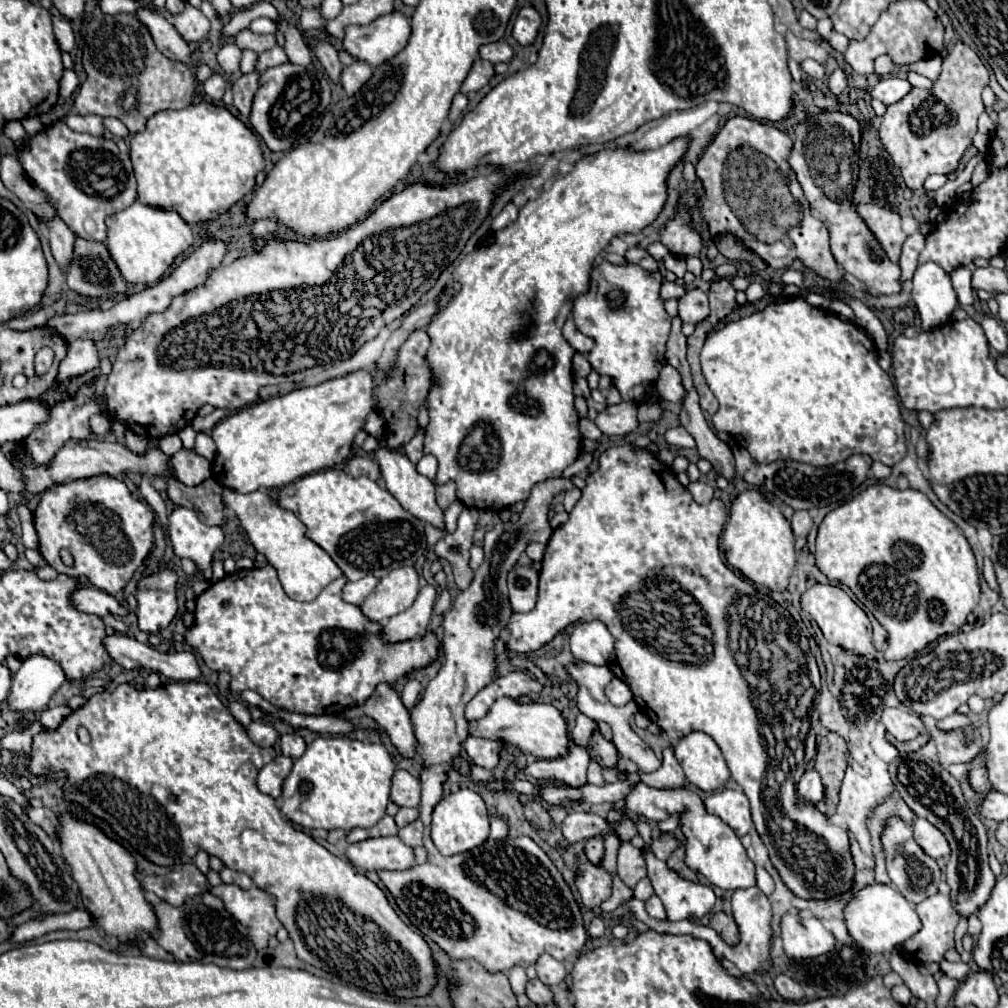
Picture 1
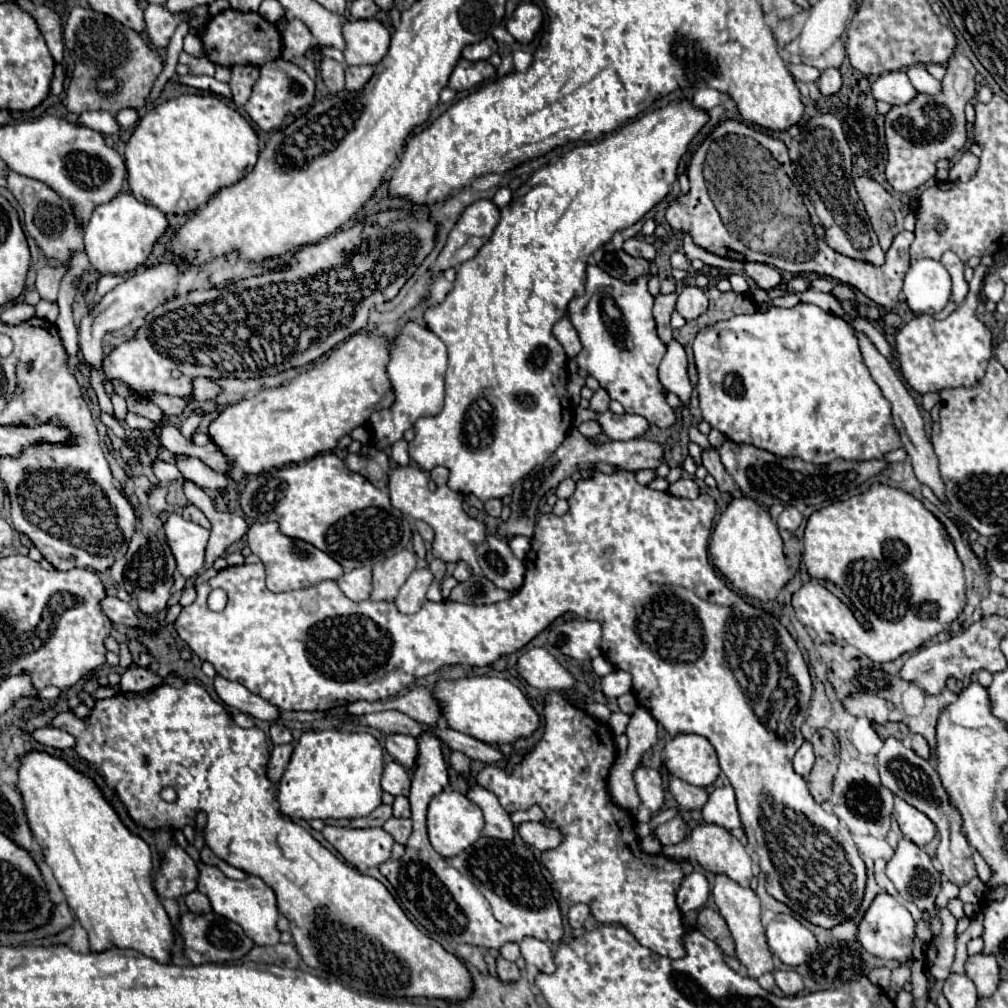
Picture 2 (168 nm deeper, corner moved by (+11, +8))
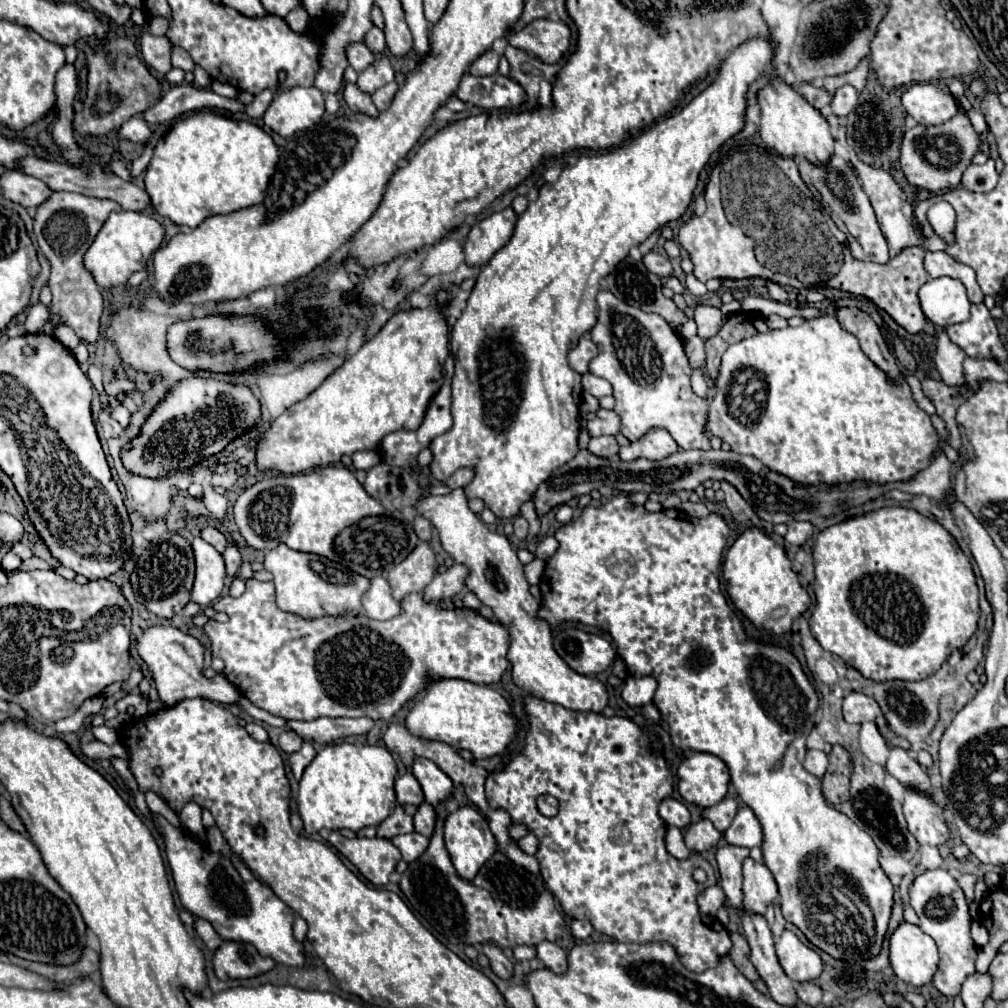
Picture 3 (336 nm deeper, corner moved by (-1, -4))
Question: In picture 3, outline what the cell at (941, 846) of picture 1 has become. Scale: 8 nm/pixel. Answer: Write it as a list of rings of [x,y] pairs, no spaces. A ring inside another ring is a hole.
[[[906,790],[904,798],[904,816],[908,830],[916,836],[920,846],[944,846],[950,838],[950,830],[944,822],[942,808],[928,796],[922,796],[918,790]]]

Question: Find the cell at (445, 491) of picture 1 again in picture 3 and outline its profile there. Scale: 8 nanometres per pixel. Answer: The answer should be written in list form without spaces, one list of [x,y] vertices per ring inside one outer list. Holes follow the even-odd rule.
[[[462,468],[462,470],[456,470],[446,484],[448,484],[448,488],[452,488],[452,490],[454,490],[454,488],[464,488],[466,484],[472,482],[472,478],[474,478],[474,472],[468,470],[468,468]]]

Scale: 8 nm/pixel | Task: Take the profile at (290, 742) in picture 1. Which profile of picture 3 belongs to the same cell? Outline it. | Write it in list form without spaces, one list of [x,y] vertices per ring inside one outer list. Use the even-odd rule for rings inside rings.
[[[284,730],[280,734],[280,748],[286,752],[286,754],[292,754],[292,752],[298,752],[300,746],[302,746],[302,738],[294,732],[294,730]]]

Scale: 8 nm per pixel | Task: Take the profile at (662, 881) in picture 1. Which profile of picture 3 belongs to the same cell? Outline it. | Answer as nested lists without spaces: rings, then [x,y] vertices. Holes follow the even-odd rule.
[[[710,886],[706,888],[700,896],[698,896],[698,906],[700,912],[704,912],[706,916],[716,916],[716,912],[722,908],[724,904],[724,892],[720,886]]]

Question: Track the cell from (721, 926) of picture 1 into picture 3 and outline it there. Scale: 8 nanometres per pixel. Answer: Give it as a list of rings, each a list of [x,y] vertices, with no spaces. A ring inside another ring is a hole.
[[[730,932],[730,940],[732,940],[732,948],[728,952],[730,960],[736,964],[736,968],[750,980],[750,982],[756,982],[758,980],[758,972],[756,968],[752,970],[752,962],[750,962],[750,948],[748,948],[748,942],[744,940],[742,934],[738,932]]]

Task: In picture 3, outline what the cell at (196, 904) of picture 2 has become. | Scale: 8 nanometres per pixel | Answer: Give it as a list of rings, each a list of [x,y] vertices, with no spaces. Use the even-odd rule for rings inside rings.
[[[196,918],[196,932],[198,936],[204,940],[204,944],[210,948],[210,950],[216,950],[220,944],[222,944],[222,938],[220,934],[212,928],[212,924],[208,924],[208,920],[204,918]]]

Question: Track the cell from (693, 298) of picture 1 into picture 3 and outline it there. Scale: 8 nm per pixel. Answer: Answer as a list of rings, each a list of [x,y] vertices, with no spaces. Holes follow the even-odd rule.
[[[696,306],[694,322],[698,324],[698,336],[702,340],[708,340],[722,328],[724,314],[714,306]]]

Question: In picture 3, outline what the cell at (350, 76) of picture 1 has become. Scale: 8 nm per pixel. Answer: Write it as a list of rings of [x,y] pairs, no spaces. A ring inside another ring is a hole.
[[[390,82],[390,84],[386,84],[384,88],[378,88],[378,90],[372,94],[374,106],[376,106],[378,110],[386,110],[386,108],[390,106],[392,96],[394,96],[396,90],[398,90],[398,84],[396,84],[396,82]]]

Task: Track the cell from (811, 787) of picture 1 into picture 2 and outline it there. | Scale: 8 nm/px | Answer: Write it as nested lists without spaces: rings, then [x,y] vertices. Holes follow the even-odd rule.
[[[804,742],[800,746],[800,750],[796,752],[794,756],[794,770],[802,776],[808,776],[810,770],[812,770],[812,764],[814,764],[814,752],[812,752],[812,744],[810,742]]]

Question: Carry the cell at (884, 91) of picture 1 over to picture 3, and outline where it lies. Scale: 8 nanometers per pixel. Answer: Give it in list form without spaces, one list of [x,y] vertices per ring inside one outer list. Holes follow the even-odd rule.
[[[938,82],[912,84],[902,94],[902,106],[922,126],[942,124],[960,110],[948,92],[948,86]]]

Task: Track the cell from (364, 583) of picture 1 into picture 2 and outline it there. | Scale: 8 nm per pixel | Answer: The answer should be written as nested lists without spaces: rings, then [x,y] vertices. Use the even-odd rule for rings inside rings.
[[[356,568],[346,572],[338,580],[340,590],[350,598],[350,600],[368,600],[372,592],[372,570],[370,568]]]

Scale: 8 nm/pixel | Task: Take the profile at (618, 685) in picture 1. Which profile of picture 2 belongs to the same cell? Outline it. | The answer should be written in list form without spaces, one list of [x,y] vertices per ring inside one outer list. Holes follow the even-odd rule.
[[[614,670],[602,678],[600,686],[608,698],[618,698],[626,692],[632,692],[632,676],[624,670]]]

